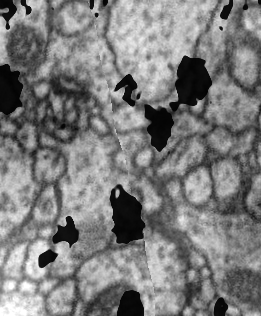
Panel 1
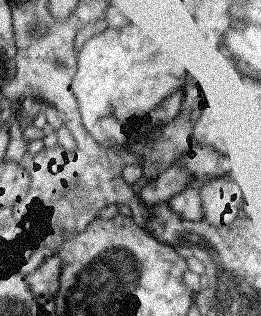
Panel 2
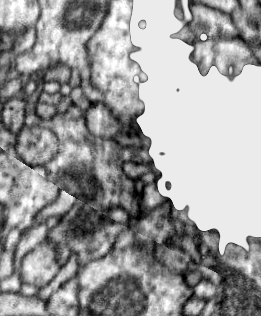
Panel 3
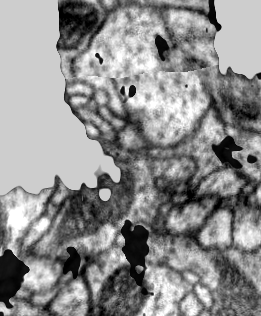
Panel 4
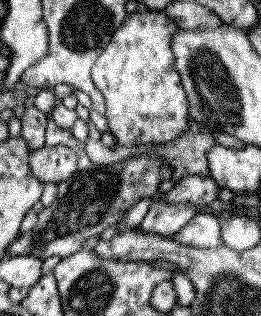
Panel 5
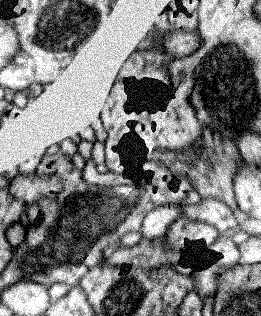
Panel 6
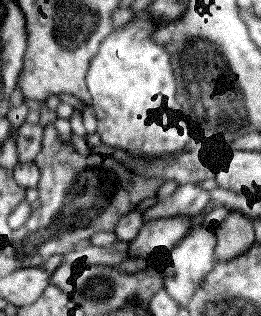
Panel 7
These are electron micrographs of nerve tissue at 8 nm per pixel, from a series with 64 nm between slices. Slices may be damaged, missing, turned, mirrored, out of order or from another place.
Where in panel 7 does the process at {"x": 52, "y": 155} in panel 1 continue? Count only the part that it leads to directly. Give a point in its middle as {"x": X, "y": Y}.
{"x": 29, "y": 175}

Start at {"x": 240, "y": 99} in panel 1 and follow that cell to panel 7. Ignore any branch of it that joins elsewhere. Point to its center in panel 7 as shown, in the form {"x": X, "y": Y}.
{"x": 242, "y": 170}

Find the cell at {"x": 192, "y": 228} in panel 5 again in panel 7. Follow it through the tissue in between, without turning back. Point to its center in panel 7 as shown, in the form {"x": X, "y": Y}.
{"x": 190, "y": 259}

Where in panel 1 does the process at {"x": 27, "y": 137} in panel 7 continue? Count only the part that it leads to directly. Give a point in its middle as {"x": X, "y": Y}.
{"x": 28, "y": 136}

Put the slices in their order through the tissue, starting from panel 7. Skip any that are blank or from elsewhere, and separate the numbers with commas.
7, 6, 5, 4, 3, 2, 1

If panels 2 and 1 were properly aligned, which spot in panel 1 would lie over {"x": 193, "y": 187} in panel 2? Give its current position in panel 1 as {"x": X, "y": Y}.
{"x": 204, "y": 172}

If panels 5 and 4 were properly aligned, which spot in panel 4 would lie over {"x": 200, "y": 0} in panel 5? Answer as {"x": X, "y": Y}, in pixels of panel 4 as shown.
{"x": 184, "y": 3}

